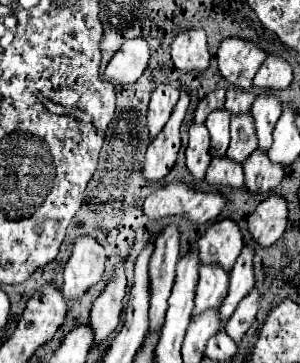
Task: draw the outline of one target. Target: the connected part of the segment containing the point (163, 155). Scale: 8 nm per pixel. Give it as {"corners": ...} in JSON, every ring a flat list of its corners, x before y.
{"corners":[[181,90,181,98,177,102,177,110,173,112,173,120,169,120,165,126,165,132,161,130,161,134,149,144,145,152,145,160,141,162,143,178,147,182,163,182,167,174,173,170,179,148,181,148,179,128,185,118,187,104,189,104,189,94]]}

